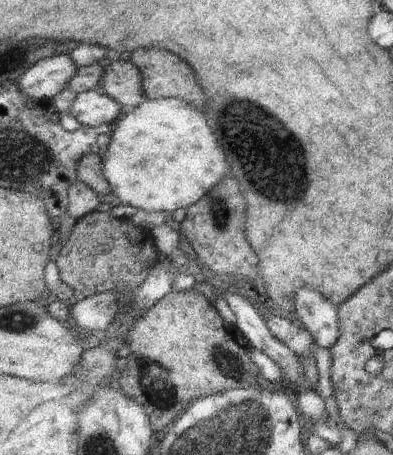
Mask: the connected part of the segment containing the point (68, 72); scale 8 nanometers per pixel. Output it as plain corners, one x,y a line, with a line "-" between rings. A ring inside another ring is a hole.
54,55
28,68
20,76
18,84
33,99
50,102
52,96
68,89
79,68
70,55

